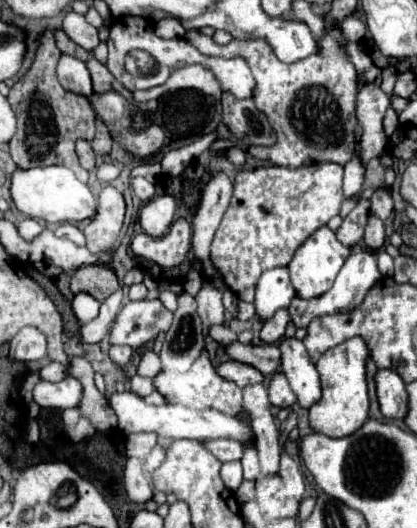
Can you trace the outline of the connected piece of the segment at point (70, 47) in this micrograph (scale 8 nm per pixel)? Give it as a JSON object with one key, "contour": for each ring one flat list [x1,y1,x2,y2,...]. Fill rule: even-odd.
{"contour":[[63,30,55,32,55,40,57,40,57,48,69,56,75,56,75,52,83,52,83,48,77,46,73,40,69,40,69,36]]}

